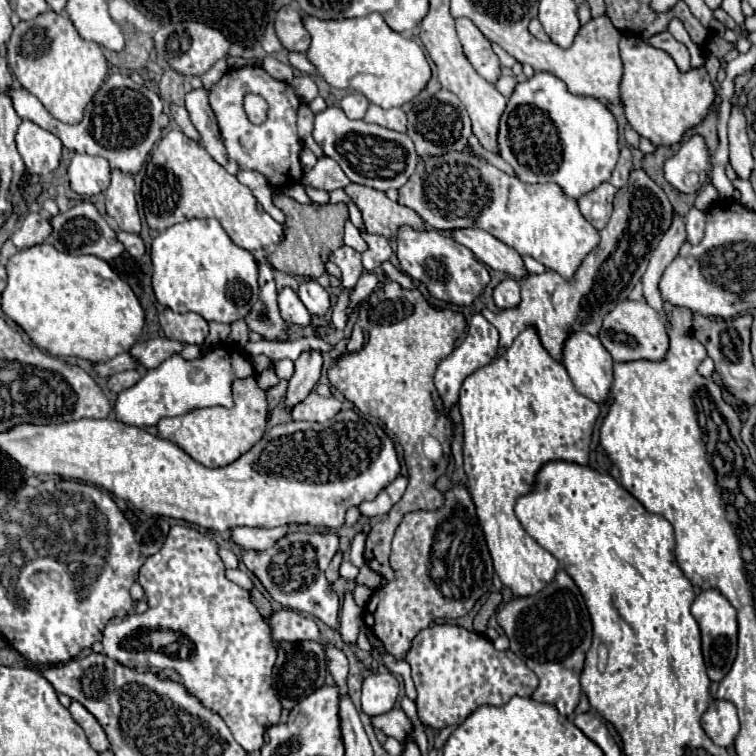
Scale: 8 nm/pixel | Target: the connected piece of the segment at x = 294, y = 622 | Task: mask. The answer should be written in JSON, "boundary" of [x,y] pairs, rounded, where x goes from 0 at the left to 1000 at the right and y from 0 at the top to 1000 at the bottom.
{"boundary":[[[368,806],[352,819],[360,835],[360,851],[368,856],[373,848],[392,851],[392,848],[421,848],[423,837],[415,819],[402,816],[386,806]]]}

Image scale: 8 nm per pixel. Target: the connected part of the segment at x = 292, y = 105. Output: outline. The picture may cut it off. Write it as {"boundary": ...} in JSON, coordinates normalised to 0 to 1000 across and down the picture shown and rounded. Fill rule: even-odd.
{"boundary":[[[341,86],[302,91],[296,102],[278,118],[278,139],[286,152],[296,194],[302,205],[310,213],[315,213],[317,224],[344,226],[362,247],[378,247],[399,237],[399,221],[397,221],[399,189],[392,176],[392,152],[394,152],[397,131],[392,128],[389,118],[381,110],[357,102]],[[328,120],[347,126],[357,139],[354,157],[347,165],[331,163],[323,149],[320,131]]]}

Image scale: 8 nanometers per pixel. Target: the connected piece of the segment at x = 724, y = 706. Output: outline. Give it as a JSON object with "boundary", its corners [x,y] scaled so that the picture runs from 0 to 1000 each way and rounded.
{"boundary":[[[942,925],[929,946],[929,962],[947,985],[966,988],[976,972],[976,946],[971,933],[958,925]]]}

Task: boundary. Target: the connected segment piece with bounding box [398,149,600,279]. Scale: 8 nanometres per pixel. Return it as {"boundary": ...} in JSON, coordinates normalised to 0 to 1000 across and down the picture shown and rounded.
{"boundary":[[[614,197],[611,202],[590,202],[590,208],[563,208],[556,210],[553,224],[542,234],[542,239],[529,250],[529,271],[537,271],[548,276],[571,303],[595,306],[606,300],[627,300],[640,303],[672,327],[683,329],[688,337],[701,337],[712,348],[717,348],[722,356],[738,358],[746,369],[754,369],[770,343],[791,324],[794,311],[791,303],[786,303],[772,284],[765,276],[765,269],[751,261],[741,245],[735,242],[720,242],[720,245],[701,245],[683,234],[669,231],[667,226],[656,224],[653,218],[640,216],[638,210],[630,210]]]}

